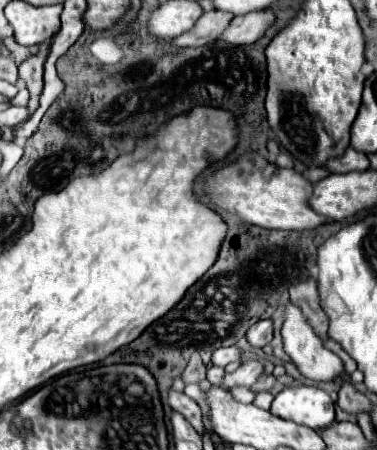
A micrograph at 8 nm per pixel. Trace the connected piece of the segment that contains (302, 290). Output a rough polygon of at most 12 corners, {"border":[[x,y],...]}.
{"border":[[312,279],[290,289],[316,335],[328,337],[328,317]]}

